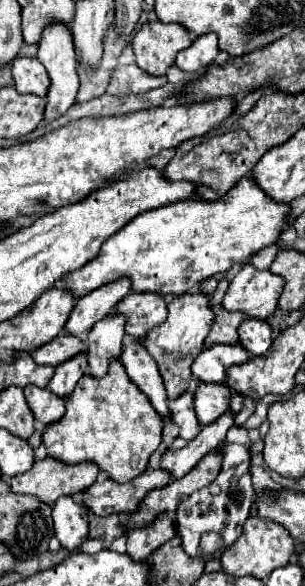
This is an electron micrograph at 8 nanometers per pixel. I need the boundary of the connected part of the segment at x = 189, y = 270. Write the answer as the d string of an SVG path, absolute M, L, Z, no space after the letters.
M243 177L219 201L183 199L137 215L119 233L109 237L89 265L63 277L65 289L75 299L117 279L129 279L131 291L183 295L215 273L229 271L235 263L277 241L289 205L269 199L251 177Z

